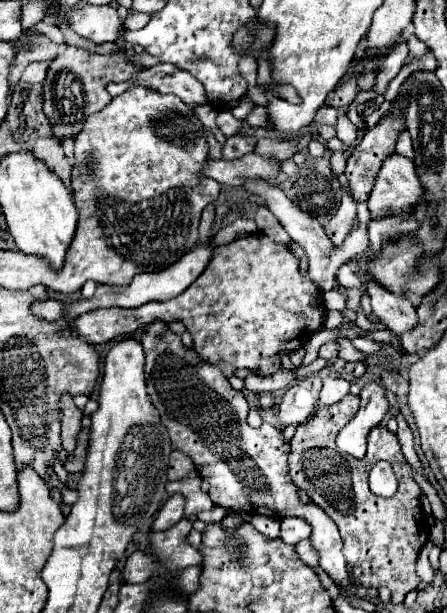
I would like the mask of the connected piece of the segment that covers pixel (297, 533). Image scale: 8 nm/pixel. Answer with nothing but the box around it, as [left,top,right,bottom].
[280,517,310,545]

